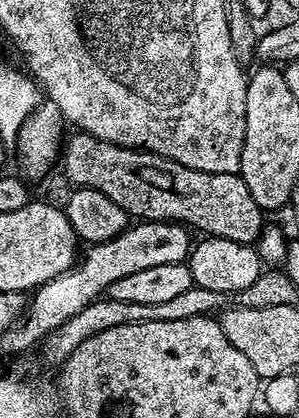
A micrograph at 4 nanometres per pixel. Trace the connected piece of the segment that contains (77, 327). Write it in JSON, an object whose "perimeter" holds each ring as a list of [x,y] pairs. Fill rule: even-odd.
{"perimeter":[[[197,285],[191,286],[187,291],[179,293],[176,298],[162,304],[128,304],[122,300],[100,296],[85,308],[81,308],[81,312],[77,312],[77,316],[69,316],[69,320],[65,320],[64,324],[55,328],[41,340],[39,344],[41,358],[55,368],[62,365],[65,359],[68,359],[89,336],[95,336],[97,332],[103,332],[105,328],[121,328],[121,324],[141,324],[153,320],[189,320],[190,318],[211,316],[222,311],[228,302],[228,295],[212,292],[210,288],[201,288]]]}

